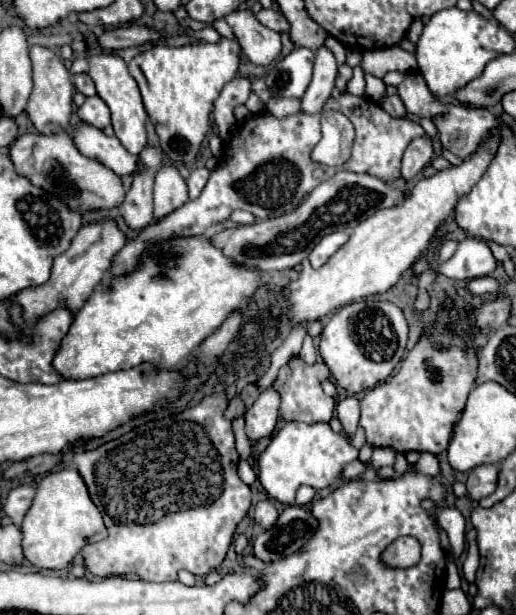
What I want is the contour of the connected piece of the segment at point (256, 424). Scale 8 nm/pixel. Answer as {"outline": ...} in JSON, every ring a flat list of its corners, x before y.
{"outline":[[267,388,245,412,245,432,251,438,251,442,271,436,279,418,279,402,281,402,279,392,275,388]]}

